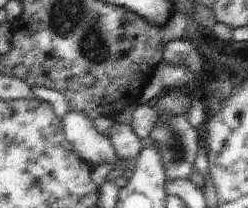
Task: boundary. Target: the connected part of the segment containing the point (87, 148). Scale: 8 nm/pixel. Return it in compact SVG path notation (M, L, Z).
M67 112L63 118L63 134L65 140L71 144L73 152L91 168L95 166L113 166L125 170L125 176L129 176L135 170L137 160L123 160L123 156L117 156L113 152L107 136L101 136L93 130L89 118L85 118L81 112Z

